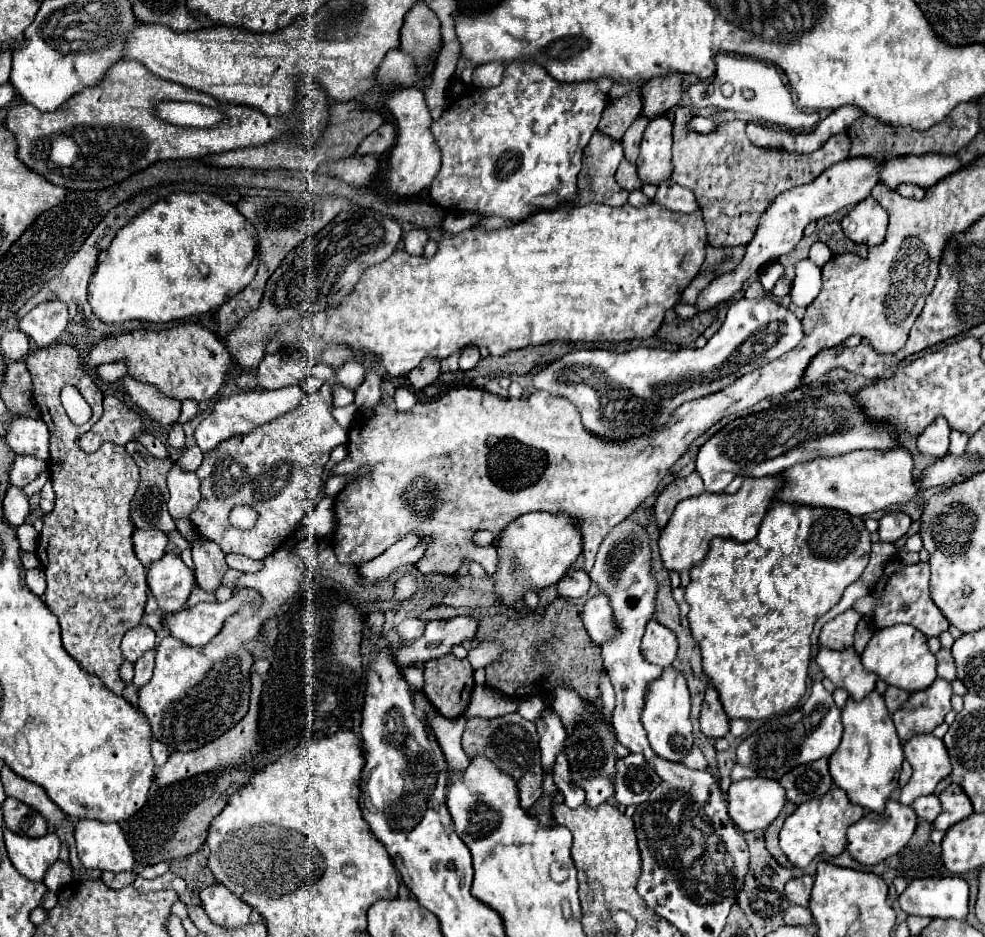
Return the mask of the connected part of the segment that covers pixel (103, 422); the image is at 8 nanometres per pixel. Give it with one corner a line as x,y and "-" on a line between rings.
108,395
103,408
101,419
90,429
90,433
78,439
78,445
82,445
86,453
96,451
105,441
126,445
128,441
138,441
140,435
148,433
144,417
116,395

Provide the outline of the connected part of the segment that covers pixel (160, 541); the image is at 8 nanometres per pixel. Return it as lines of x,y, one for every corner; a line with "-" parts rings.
136,529
132,543
134,543
136,557
142,561
144,567
148,567
150,563
158,561
164,555
166,545
168,545
168,537
158,529
148,529
148,531

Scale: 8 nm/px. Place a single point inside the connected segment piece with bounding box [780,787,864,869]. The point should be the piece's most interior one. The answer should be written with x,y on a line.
818,826

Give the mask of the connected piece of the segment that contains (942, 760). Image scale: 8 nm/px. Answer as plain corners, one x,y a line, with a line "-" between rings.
914,735
904,743
904,757
914,773
900,793
900,803
912,805
922,795
932,795
936,785
952,771
942,739
934,735

